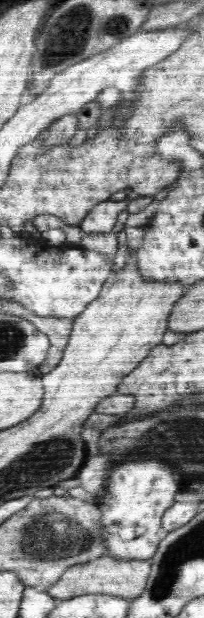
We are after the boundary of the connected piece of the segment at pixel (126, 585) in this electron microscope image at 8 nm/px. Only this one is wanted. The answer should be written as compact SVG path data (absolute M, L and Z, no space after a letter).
M104 553L102 557L91 559L89 562L78 566L69 567L61 575L60 581L45 592L58 600L72 599L74 596L86 594L104 594L118 598L126 598L132 601L140 597L145 591L145 587L151 572L151 562L149 560L118 561L116 558L107 557Z

